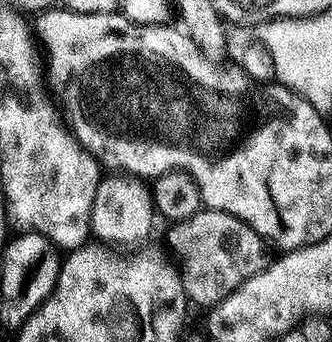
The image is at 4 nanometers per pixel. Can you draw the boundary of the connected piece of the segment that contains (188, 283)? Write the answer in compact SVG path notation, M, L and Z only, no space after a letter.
M201 208L201 213L193 212L184 220L177 220L176 234L172 237L172 243L176 247L180 261L179 268L182 270L185 294L193 306L211 305L216 307L229 294L235 291L240 284L246 283L252 276L258 275L265 269L264 248L266 242L259 237L253 226L247 220L235 217L229 213L223 213L220 209Z

